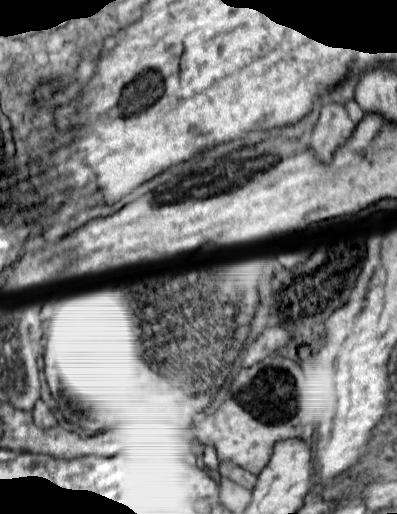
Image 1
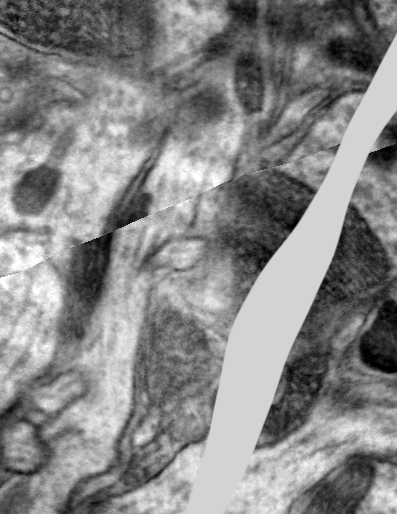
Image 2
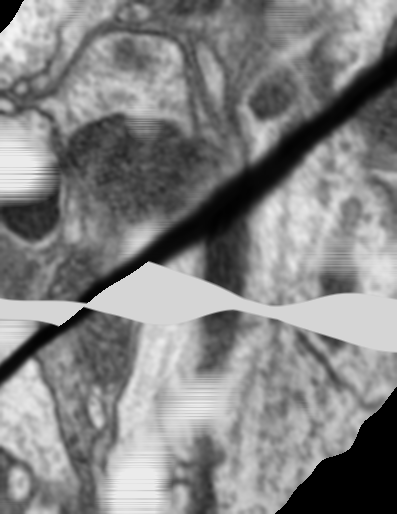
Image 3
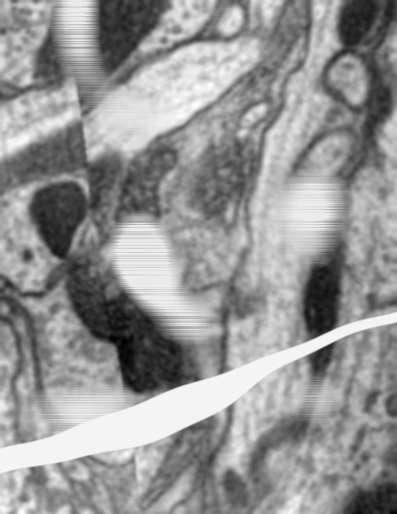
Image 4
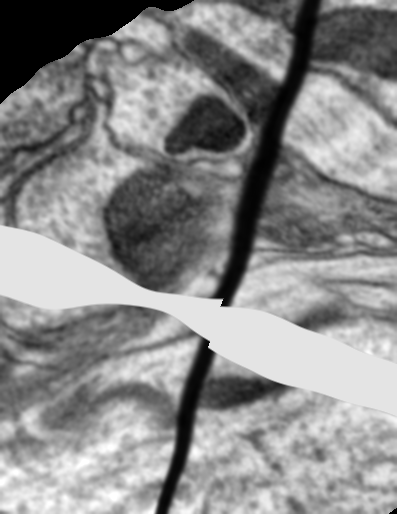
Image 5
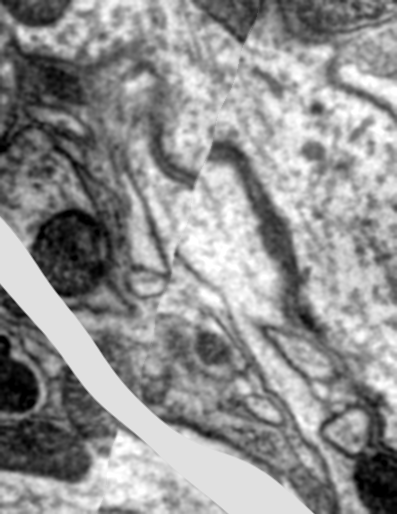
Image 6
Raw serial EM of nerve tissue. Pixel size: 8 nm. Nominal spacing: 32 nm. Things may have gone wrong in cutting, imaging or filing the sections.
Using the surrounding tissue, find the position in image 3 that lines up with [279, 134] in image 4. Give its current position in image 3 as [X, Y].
[129, 414]

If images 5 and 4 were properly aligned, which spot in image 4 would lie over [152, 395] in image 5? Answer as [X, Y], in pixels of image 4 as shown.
[273, 431]

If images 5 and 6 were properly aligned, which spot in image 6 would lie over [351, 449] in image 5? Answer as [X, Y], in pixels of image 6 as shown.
[396, 284]

